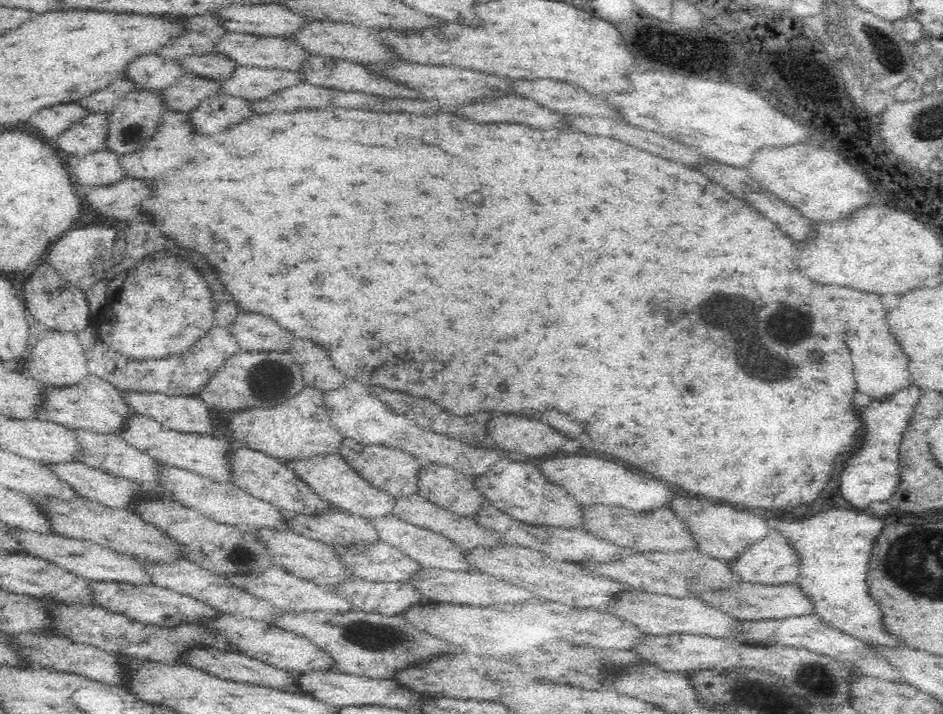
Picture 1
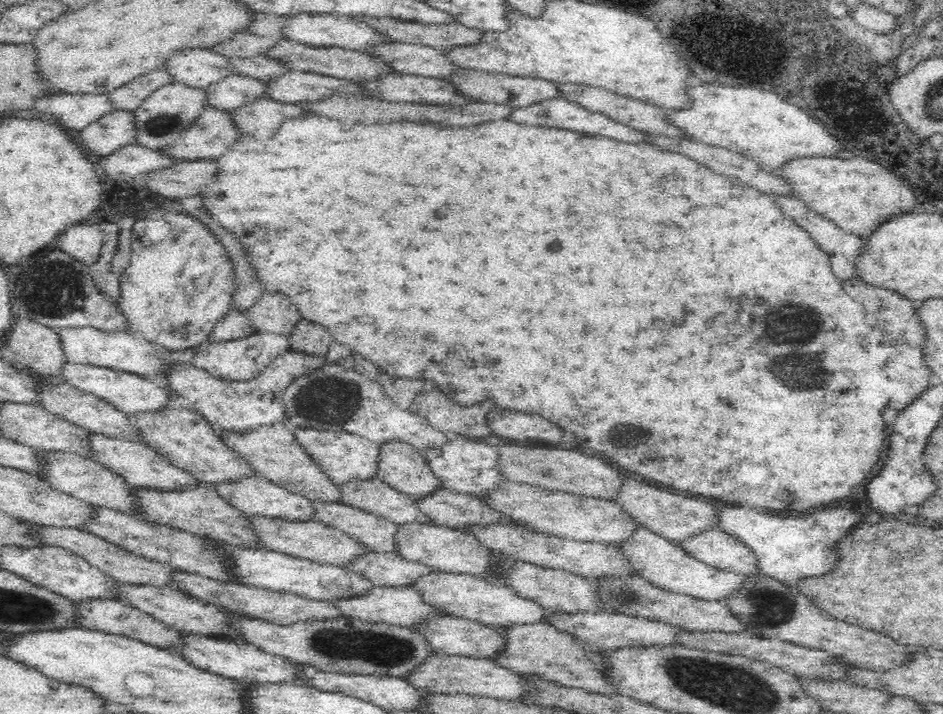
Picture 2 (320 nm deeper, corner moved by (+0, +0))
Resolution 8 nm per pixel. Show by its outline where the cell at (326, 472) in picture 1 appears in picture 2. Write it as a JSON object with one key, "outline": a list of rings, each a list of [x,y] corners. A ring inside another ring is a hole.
{"outline":[[[274,425],[260,428],[258,432],[246,434],[219,430],[219,434],[230,448],[245,456],[264,479],[272,481],[290,492],[300,494],[312,502],[342,503],[344,499],[343,488],[336,484],[326,469],[302,447],[300,441],[296,439],[292,427]]]}

